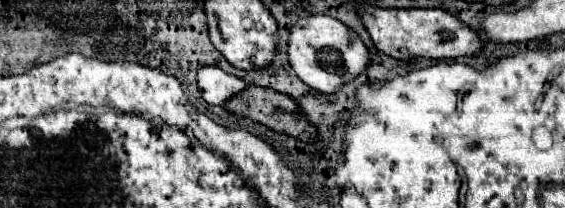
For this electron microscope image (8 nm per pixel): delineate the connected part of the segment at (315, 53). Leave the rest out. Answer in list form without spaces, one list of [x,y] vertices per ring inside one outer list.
[[[307,16],[297,20],[289,36],[289,62],[295,74],[311,88],[333,94],[351,80],[355,80],[369,66],[369,50],[363,40],[343,22],[331,16]]]

